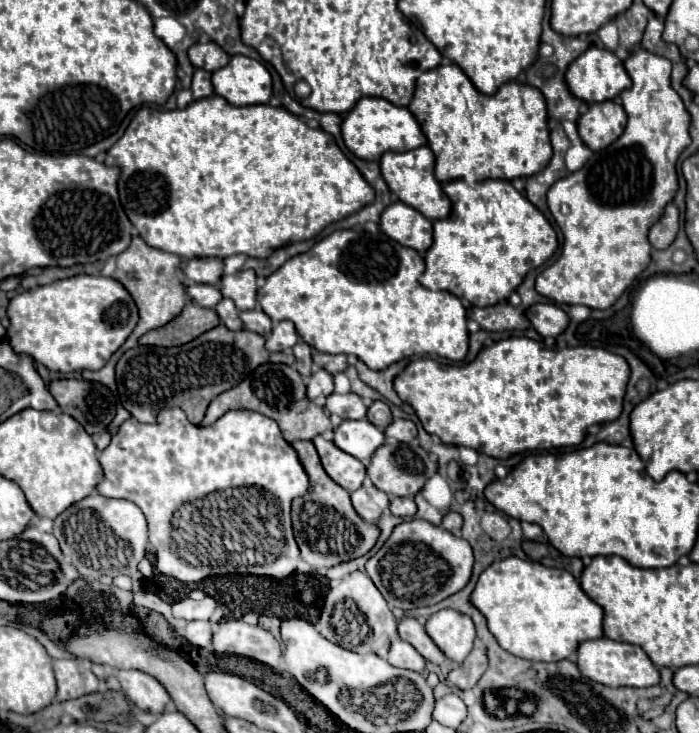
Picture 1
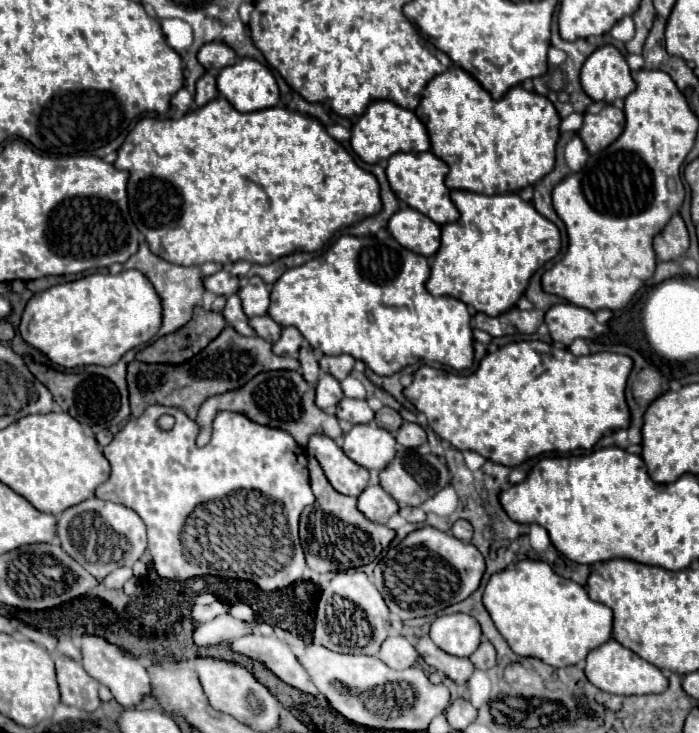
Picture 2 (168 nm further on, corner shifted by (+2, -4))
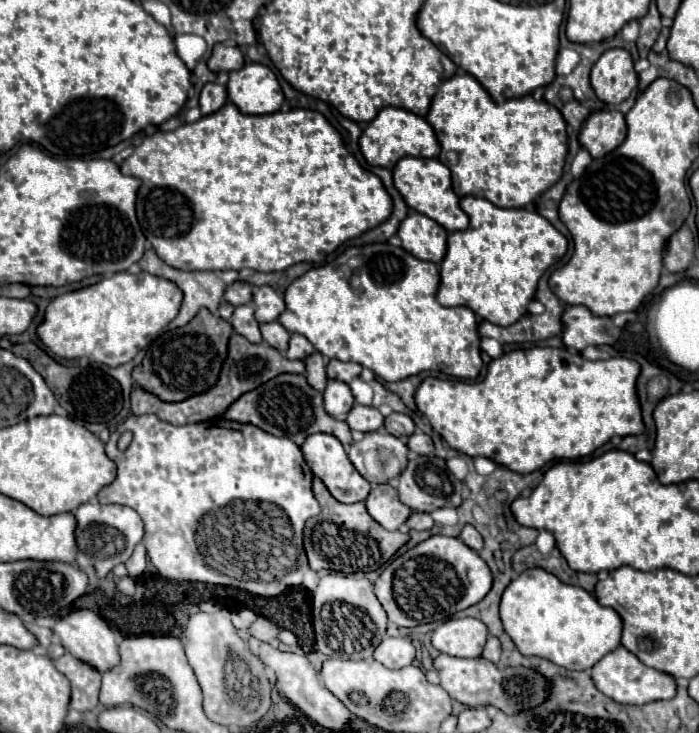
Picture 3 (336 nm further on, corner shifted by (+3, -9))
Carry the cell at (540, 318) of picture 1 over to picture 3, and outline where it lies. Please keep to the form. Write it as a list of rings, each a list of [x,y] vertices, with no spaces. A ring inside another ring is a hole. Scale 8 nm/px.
[[[571,307],[563,313],[563,343],[577,351],[589,345],[613,345],[621,335],[621,329],[613,325],[611,317],[595,317],[585,307]]]

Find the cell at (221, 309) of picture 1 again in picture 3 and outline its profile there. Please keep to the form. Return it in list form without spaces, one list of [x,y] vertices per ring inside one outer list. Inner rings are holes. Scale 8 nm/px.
[[[239,305],[239,307],[235,307],[235,313],[231,317],[231,325],[233,325],[233,329],[239,335],[247,337],[251,343],[261,343],[263,337],[261,337],[259,323],[255,321],[253,313],[255,313],[253,305]]]

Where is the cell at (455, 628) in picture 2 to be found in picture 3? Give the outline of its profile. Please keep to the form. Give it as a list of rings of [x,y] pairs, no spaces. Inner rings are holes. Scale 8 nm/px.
[[[475,617],[449,619],[433,631],[433,647],[453,657],[479,657],[487,641],[487,625]]]

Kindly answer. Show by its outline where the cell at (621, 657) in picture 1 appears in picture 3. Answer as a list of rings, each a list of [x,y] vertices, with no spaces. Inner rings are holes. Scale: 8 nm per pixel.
[[[617,647],[615,651],[607,653],[593,669],[591,677],[595,681],[595,687],[605,693],[607,697],[615,699],[623,705],[645,705],[659,699],[673,699],[677,693],[677,683],[669,673],[661,673],[657,669],[651,669],[643,665],[631,651],[625,647]]]

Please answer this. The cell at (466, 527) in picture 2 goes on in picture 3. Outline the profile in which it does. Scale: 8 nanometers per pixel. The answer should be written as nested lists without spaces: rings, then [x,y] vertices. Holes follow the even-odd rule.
[[[465,525],[461,531],[461,539],[465,545],[469,545],[471,549],[475,549],[477,553],[483,549],[483,537],[479,535],[479,531],[473,525]]]

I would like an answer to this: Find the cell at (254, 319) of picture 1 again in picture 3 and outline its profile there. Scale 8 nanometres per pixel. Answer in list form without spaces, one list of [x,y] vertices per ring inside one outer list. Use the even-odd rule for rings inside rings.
[[[271,321],[271,323],[267,323],[267,325],[261,325],[261,333],[263,333],[263,339],[265,339],[271,347],[279,349],[283,355],[287,353],[291,333],[289,333],[279,321]]]

